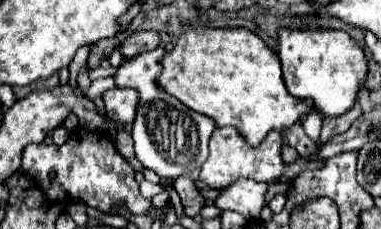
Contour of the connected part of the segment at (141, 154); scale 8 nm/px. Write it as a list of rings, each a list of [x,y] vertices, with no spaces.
[[[157,47],[155,51],[141,53],[137,59],[123,63],[115,73],[115,85],[119,89],[135,89],[139,93],[139,105],[137,115],[133,121],[133,143],[135,143],[135,157],[143,163],[145,169],[155,171],[157,175],[171,179],[181,175],[193,175],[207,159],[209,149],[209,137],[215,129],[213,119],[193,113],[191,109],[185,109],[181,101],[175,97],[169,97],[161,91],[157,79],[161,75],[159,59],[165,55],[163,47]]]

